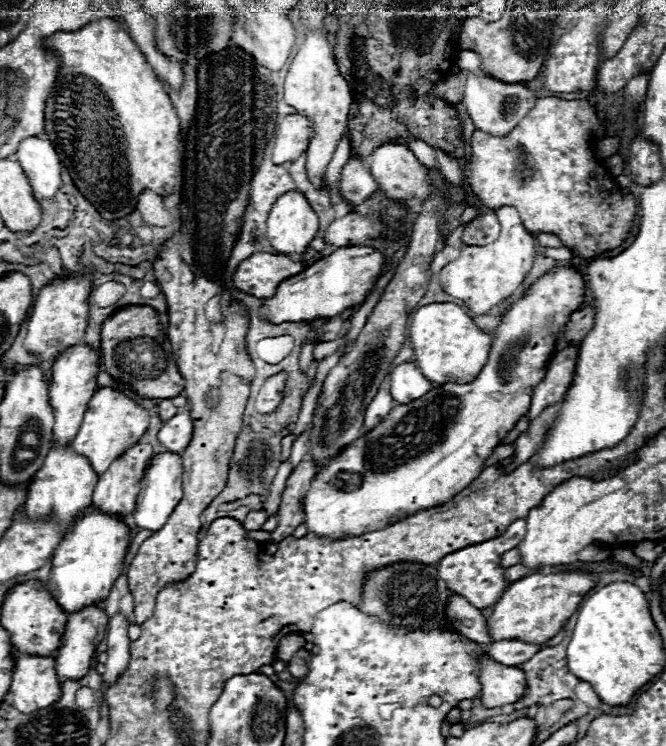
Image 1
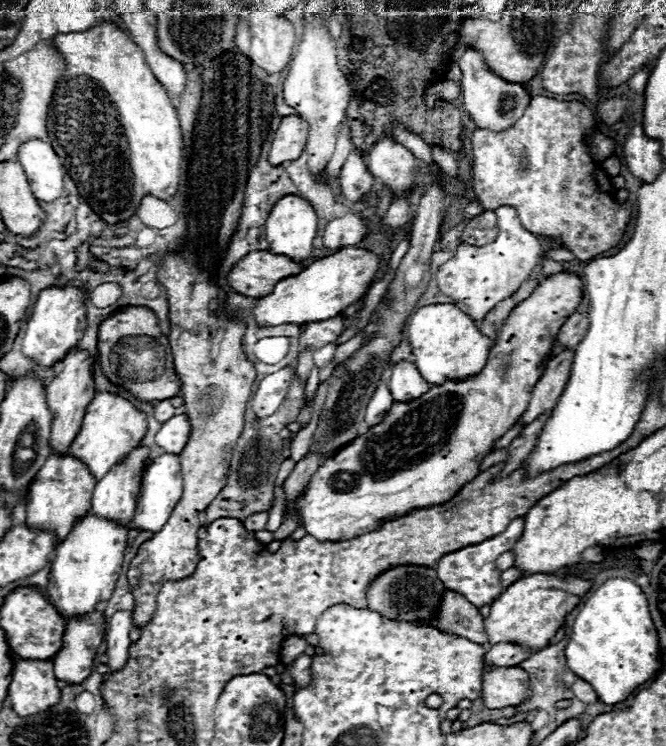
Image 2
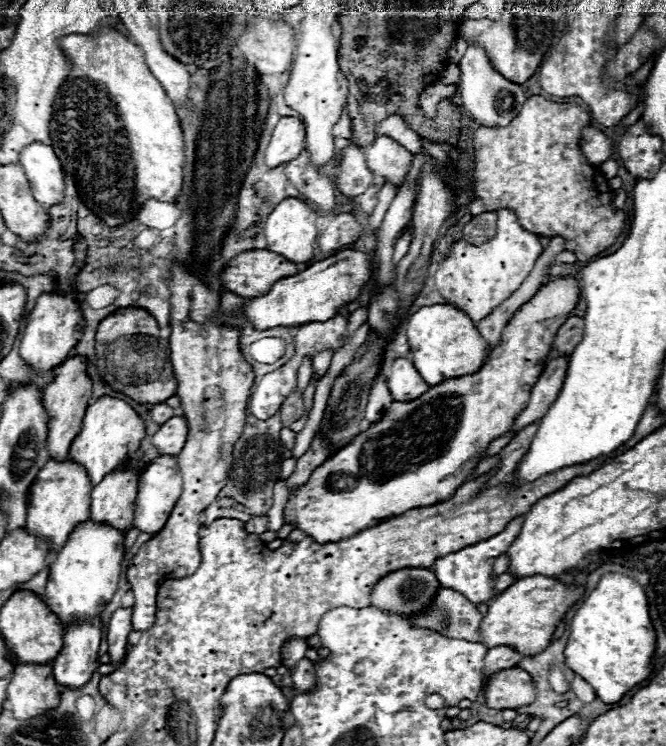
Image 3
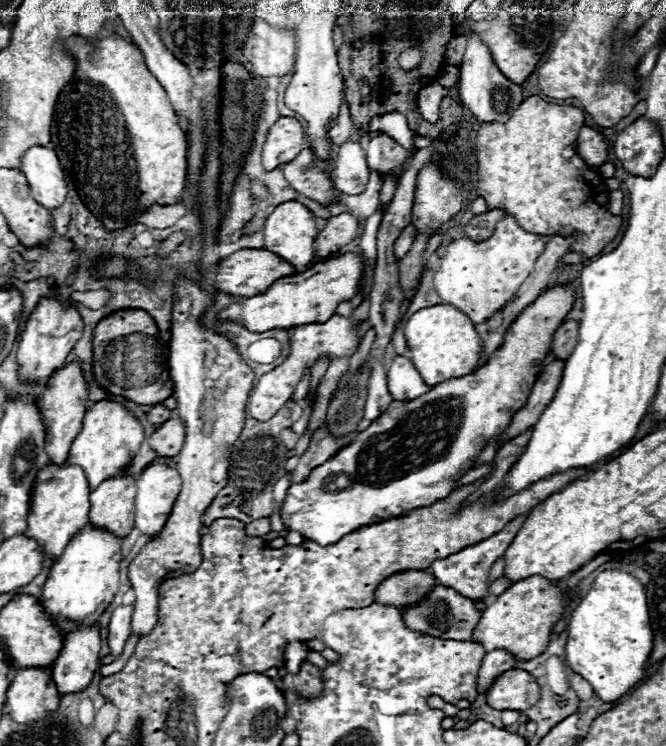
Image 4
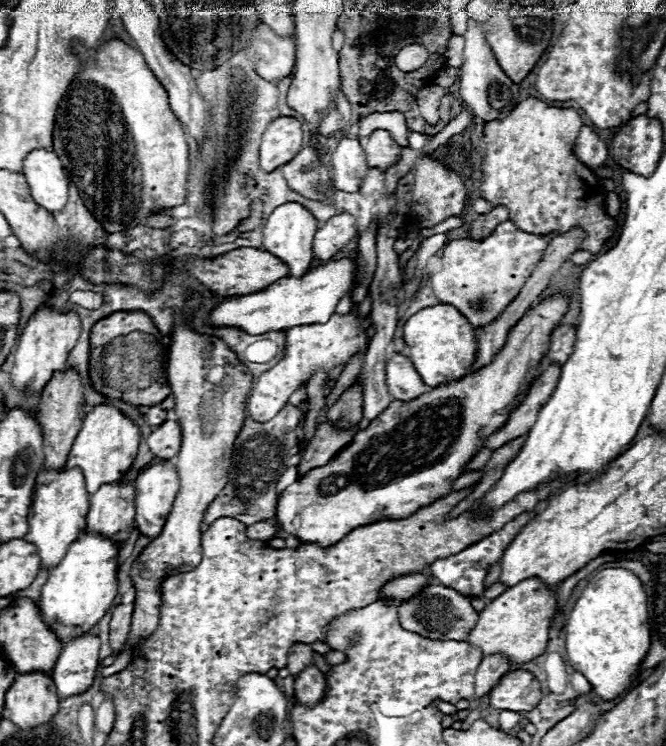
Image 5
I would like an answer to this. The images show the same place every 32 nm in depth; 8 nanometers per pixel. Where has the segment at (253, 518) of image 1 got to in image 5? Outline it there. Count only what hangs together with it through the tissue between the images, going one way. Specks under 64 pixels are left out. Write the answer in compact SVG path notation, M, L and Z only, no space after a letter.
M260 520L258 524L252 524L246 528L246 534L252 538L252 540L270 540L270 536L276 534L274 526L270 520Z

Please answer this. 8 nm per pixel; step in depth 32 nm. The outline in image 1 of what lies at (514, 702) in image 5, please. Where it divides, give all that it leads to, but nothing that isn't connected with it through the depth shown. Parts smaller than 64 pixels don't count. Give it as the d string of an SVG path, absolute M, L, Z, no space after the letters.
M486 650L478 654L480 664L480 700L484 708L500 708L504 704L514 704L524 696L526 674L516 666L502 666L494 662Z

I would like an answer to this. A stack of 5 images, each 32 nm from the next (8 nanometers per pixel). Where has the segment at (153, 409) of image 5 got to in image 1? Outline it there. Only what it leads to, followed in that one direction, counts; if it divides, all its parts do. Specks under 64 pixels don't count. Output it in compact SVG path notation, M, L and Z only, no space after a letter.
M166 398L166 400L158 400L158 414L160 414L162 420L168 420L168 418L172 418L172 416L178 414L178 408L172 404L170 398Z

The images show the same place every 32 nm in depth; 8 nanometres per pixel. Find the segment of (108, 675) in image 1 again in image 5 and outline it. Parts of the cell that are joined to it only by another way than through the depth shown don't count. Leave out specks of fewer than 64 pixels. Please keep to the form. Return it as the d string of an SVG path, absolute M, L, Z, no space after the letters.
M120 604L112 612L110 620L110 648L114 654L120 654L128 636L130 636L130 618L132 618L134 604Z

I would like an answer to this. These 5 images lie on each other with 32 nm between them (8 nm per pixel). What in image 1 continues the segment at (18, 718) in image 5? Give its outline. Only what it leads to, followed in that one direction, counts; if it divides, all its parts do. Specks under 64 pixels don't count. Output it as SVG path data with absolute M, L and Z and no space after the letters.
M16 654L10 684L10 702L16 710L28 714L42 710L62 696L54 656Z

